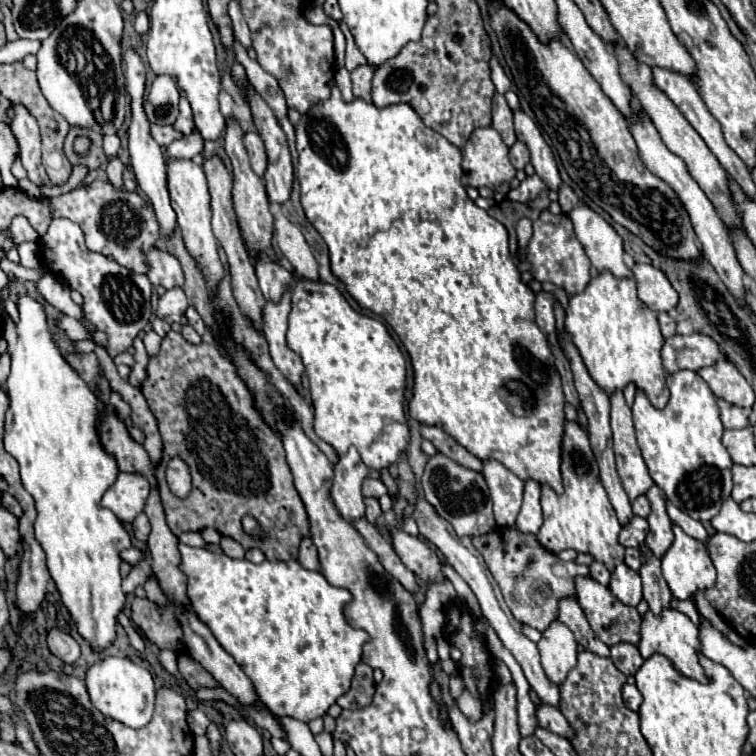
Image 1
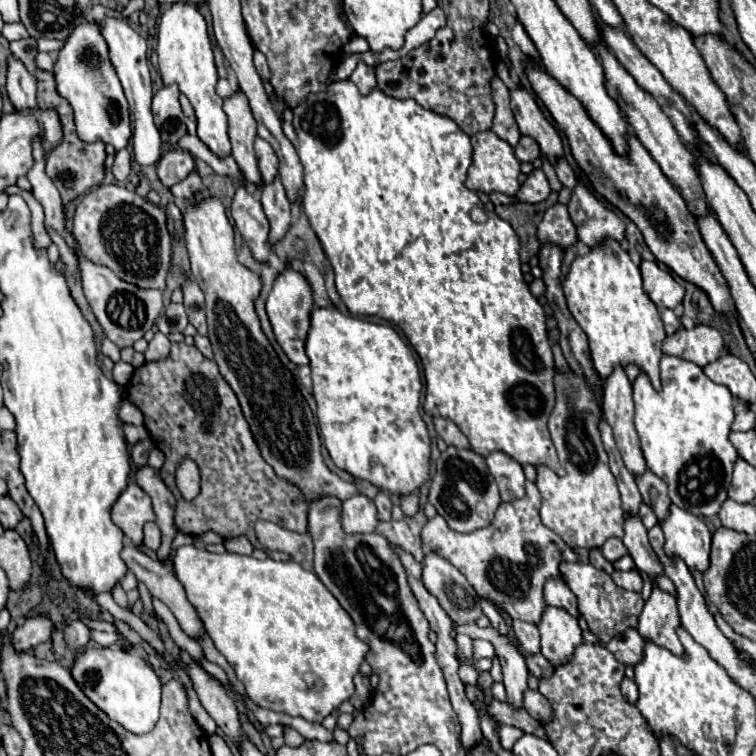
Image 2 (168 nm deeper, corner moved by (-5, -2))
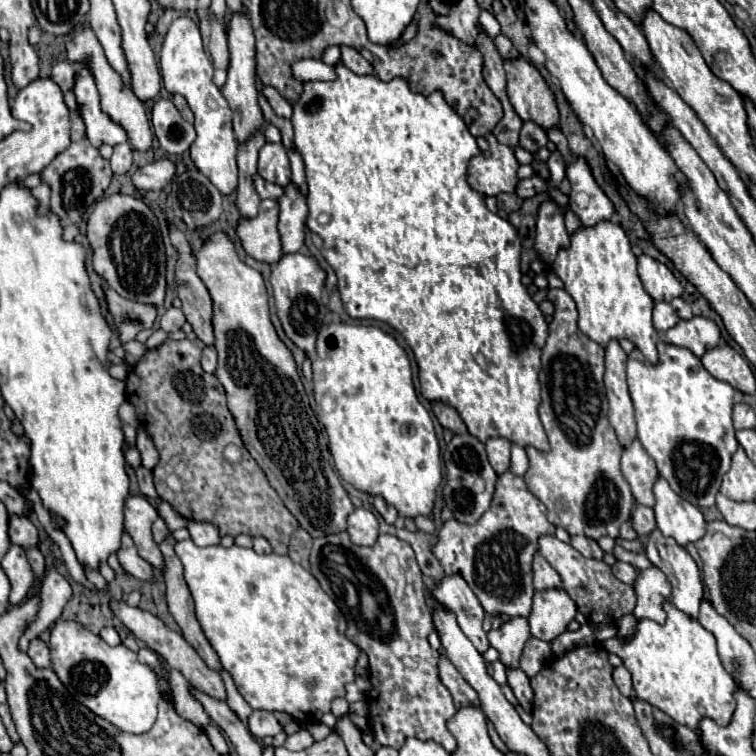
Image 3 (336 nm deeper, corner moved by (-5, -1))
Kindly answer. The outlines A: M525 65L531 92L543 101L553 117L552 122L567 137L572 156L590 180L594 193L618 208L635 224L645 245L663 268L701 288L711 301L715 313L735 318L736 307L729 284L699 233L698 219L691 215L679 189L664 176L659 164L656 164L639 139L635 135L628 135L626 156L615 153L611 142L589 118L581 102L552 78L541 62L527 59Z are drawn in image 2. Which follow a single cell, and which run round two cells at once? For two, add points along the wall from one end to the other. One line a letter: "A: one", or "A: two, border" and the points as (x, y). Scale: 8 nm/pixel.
A: one

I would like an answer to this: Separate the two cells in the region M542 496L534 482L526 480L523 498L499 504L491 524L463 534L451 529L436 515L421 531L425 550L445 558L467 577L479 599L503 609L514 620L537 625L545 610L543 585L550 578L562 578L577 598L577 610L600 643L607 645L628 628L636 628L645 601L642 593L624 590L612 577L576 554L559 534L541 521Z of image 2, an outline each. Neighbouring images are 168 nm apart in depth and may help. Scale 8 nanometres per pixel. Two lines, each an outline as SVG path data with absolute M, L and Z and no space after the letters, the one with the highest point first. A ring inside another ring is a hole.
M526 480L523 498L499 504L491 524L463 534L451 529L447 521L436 515L421 531L425 550L445 558L467 577L479 599L503 609L514 620L537 625L545 610L543 585L550 578L560 578L559 563L584 562L588 557L576 554L559 534L541 521L542 496L534 482Z
M563 561L559 563L559 571L562 580L577 598L580 616L587 622L589 630L597 636L600 643L607 645L611 639L621 636L628 628L636 628L645 605L642 593L620 588L607 572L594 568L590 563Z

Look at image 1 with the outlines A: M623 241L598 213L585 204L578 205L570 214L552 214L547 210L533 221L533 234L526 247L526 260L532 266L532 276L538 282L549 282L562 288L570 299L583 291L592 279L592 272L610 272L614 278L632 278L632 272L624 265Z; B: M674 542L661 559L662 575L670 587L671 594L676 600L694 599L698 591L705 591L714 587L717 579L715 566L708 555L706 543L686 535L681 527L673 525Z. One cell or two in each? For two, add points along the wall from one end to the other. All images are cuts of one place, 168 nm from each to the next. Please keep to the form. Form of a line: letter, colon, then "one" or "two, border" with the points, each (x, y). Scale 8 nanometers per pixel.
A: two, border (568, 215), (574, 234), (587, 255), (593, 271)
B: one

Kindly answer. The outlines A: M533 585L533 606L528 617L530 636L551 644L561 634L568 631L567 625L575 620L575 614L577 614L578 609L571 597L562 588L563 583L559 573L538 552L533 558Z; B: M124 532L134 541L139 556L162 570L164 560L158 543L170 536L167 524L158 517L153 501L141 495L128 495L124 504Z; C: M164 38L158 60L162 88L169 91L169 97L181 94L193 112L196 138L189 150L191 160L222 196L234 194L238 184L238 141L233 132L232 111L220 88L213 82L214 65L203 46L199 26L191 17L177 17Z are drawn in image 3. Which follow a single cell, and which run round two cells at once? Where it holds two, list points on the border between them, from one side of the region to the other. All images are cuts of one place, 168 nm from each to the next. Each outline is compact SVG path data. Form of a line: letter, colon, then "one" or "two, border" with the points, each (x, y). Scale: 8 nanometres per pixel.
A: two, border (562, 588), (547, 588), (534, 592)
B: two, border (158, 517), (151, 525), (151, 538), (157, 544)
C: one

